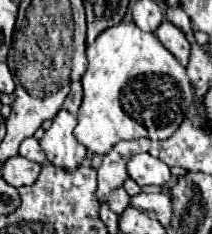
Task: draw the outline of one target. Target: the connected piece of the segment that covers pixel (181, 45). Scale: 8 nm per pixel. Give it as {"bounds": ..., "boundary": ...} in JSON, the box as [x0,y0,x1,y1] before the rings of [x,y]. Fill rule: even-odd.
{"bounds":[156,21,190,67],"boundary":[[[164,21],[158,31],[156,31],[160,43],[186,67],[190,61],[190,43],[184,35],[182,29],[178,29],[176,25],[172,25],[170,21]]]}

